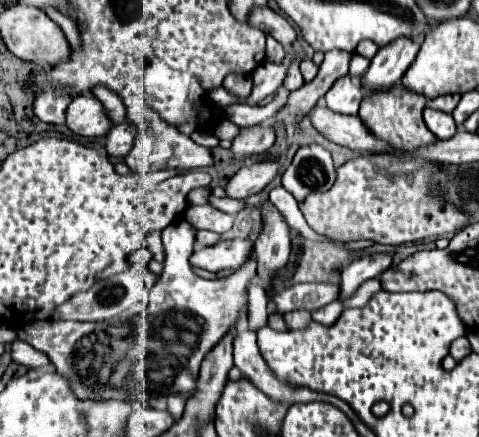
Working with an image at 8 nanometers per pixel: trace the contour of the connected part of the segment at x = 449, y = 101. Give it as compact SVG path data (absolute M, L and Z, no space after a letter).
M447 94L447 96L439 96L435 100L429 102L429 106L433 110L441 110L441 112L447 112L451 114L455 110L455 104L461 100L461 94Z

